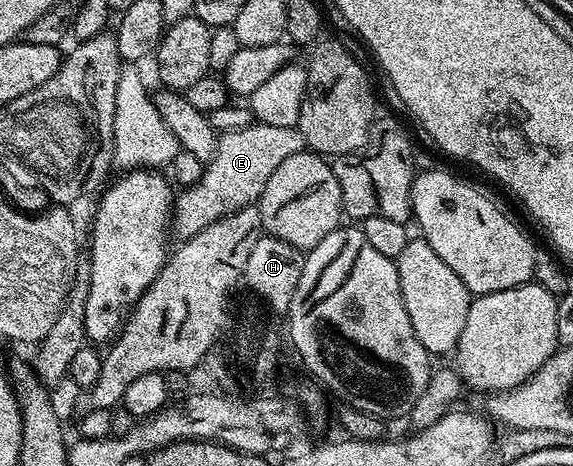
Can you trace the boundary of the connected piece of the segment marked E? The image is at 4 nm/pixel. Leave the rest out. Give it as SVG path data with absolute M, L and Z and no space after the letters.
M252 122L252 125L232 130L226 134L221 133L217 137L216 154L207 161L200 181L185 187L175 197L172 215L172 230L185 240L198 234L199 230L212 225L215 221L226 217L231 213L245 208L248 204L257 203L262 190L265 189L266 181L270 175L292 154L305 149L304 139L297 127L288 126L266 126L259 122Z

